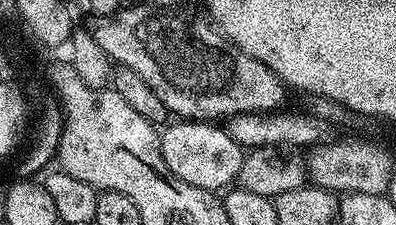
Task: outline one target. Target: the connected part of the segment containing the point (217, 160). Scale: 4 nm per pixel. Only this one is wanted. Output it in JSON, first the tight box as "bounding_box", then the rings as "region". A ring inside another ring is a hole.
{"bounding_box":[160,121,243,193],"region":[[[209,121],[173,122],[164,128],[166,131],[160,132],[161,152],[163,161],[167,161],[167,169],[171,169],[179,181],[187,181],[187,185],[195,185],[204,191],[217,193],[228,188],[236,180],[243,158],[242,147],[232,139],[228,130]]]}

